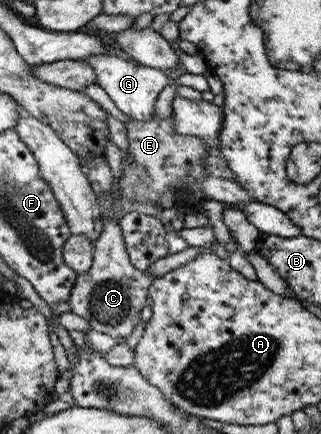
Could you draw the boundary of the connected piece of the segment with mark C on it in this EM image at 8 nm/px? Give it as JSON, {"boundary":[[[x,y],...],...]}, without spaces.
{"boundary":[[[108,219],[103,222],[100,237],[93,244],[92,262],[86,272],[77,273],[73,287],[68,296],[69,312],[78,315],[89,324],[89,328],[108,334],[112,338],[127,338],[139,321],[140,311],[145,306],[147,290],[153,278],[147,276],[130,264],[126,254],[118,220]]]}

